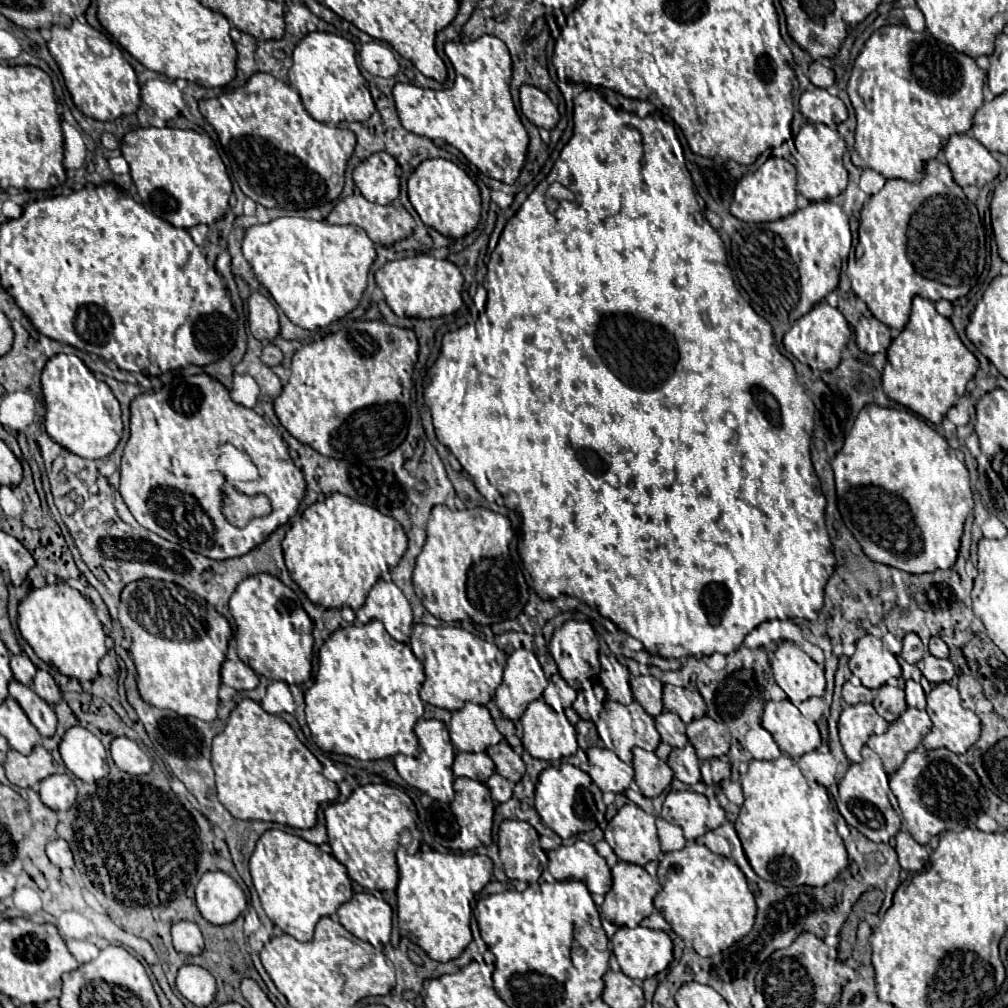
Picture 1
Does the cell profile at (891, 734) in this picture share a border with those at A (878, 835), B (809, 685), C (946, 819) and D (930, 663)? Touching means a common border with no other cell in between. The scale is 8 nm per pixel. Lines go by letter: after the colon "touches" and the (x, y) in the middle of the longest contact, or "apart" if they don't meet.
A: touches (880, 758)
B: apart
C: touches (903, 761)
D: apart

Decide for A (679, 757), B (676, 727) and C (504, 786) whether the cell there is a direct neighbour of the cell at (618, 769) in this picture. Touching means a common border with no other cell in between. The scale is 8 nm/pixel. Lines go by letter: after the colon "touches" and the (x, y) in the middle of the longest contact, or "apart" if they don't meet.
A: apart
B: apart
C: apart

